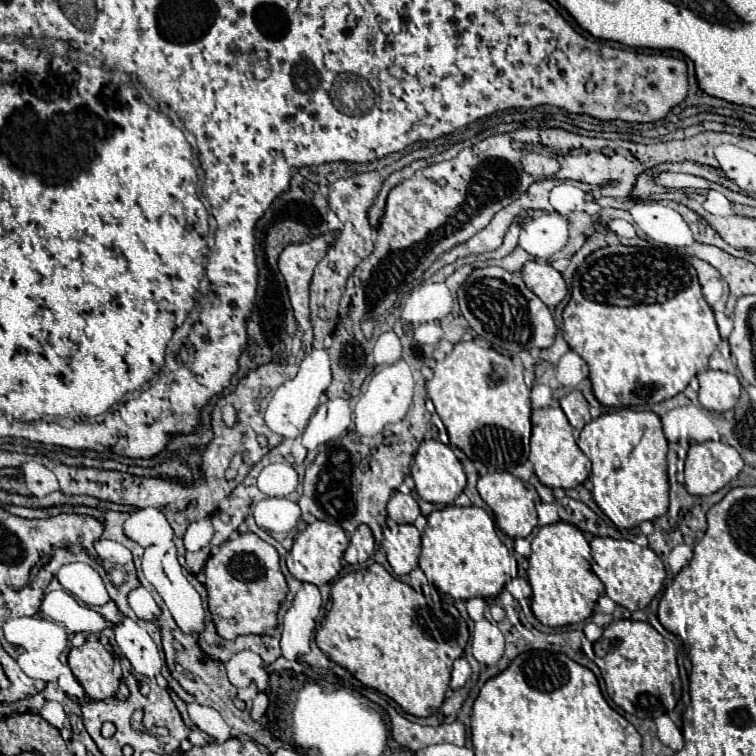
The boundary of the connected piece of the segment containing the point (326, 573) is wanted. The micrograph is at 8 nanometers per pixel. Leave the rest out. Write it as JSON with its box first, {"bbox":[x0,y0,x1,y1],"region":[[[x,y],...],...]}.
{"bbox":[290,521,350,587],"region":[[[316,521],[312,525],[306,525],[306,529],[298,533],[298,537],[294,539],[294,547],[290,549],[290,557],[294,563],[292,575],[302,583],[312,583],[318,587],[330,583],[342,567],[342,555],[348,543],[350,539],[346,537],[344,529],[340,529],[340,525],[332,525],[326,521]]]}

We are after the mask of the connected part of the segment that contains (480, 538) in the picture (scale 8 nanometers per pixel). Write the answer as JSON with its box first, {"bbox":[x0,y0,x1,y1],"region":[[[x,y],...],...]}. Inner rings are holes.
{"bbox":[420,507,517,599],"region":[[[444,507],[436,509],[428,515],[428,525],[422,535],[422,553],[420,553],[420,569],[426,573],[428,581],[432,581],[440,591],[452,595],[454,599],[472,599],[472,597],[494,597],[505,584],[517,576],[517,561],[504,543],[496,537],[496,527],[490,515],[482,507]]]}

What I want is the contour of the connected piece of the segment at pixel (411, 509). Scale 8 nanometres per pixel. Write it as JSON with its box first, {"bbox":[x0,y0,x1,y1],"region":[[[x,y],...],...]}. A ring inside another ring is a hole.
{"bbox":[388,491,420,523],"region":[[[396,491],[388,501],[388,515],[396,523],[414,523],[420,515],[420,507],[412,495],[404,495]]]}

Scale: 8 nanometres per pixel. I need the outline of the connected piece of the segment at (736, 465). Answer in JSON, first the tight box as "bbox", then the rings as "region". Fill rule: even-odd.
{"bbox":[684,441,744,495],"region":[[[706,441],[690,445],[685,459],[684,486],[690,495],[712,495],[726,487],[744,467],[744,461],[732,445]]]}

